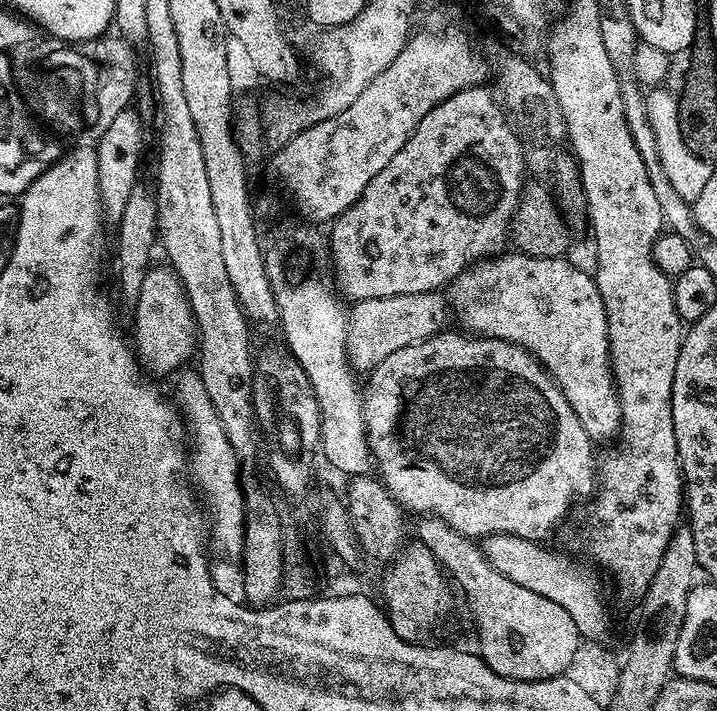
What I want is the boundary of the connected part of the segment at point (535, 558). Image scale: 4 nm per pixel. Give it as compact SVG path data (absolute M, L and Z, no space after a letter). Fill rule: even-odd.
M512 534L485 536L482 540L484 557L490 566L494 566L494 570L498 570L498 574L506 574L510 582L518 582L518 586L526 586L526 590L534 590L534 594L542 594L542 598L550 598L550 602L558 602L558 606L574 618L574 626L578 626L585 641L603 641L608 612L604 609L604 600L591 574L578 561L544 547L548 546Z

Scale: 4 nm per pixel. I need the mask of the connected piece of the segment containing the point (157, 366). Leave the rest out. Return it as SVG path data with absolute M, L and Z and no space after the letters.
M149 267L143 278L138 305L132 313L134 338L132 342L141 367L150 372L172 372L192 354L198 344L197 325L184 287L171 267Z

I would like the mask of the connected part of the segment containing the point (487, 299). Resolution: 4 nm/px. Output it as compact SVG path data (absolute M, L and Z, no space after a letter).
M508 250L495 258L479 260L477 264L473 264L465 272L458 274L458 278L454 278L446 289L446 299L451 311L454 313L454 320L457 320L461 324L459 327L465 333L471 334L476 338L505 340L511 344L522 346L526 351L531 352L532 357L535 360L539 360L552 376L552 379L556 381L556 385L562 390L566 402L570 402L574 414L578 414L578 422L582 422L582 426L586 430L588 437L594 442L600 442L600 440L610 439L611 436L613 439L620 431L620 396L616 392L616 382L612 379L612 361L608 358L606 310L602 302L602 294L598 294L598 286L596 285L595 279L589 273L587 276L582 269L575 268L572 264L567 264L566 261L567 259L561 257L532 257L524 252Z

